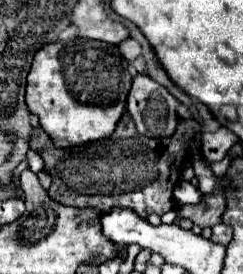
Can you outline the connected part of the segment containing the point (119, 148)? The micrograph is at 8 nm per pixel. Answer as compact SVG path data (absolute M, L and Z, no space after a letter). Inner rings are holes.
M125 114L121 118L121 122L117 124L115 132L105 138L105 140L97 140L79 148L67 148L67 150L59 150L53 146L53 142L49 140L49 136L45 134L45 130L41 130L39 126L33 132L31 138L31 150L35 150L43 162L45 162L45 172L49 172L53 176L53 184L49 188L49 196L57 198L59 204L65 206L77 206L77 208L99 208L103 212L109 212L111 208L131 208L135 214L139 214L141 218L147 218L149 214L157 214L163 216L165 212L173 210L173 188L179 182L179 168L183 168L183 164L189 158L189 144L193 138L201 136L201 124L195 120L179 120L177 132L171 138L147 138L143 134L139 134L135 130L135 124L131 120L129 114Z

